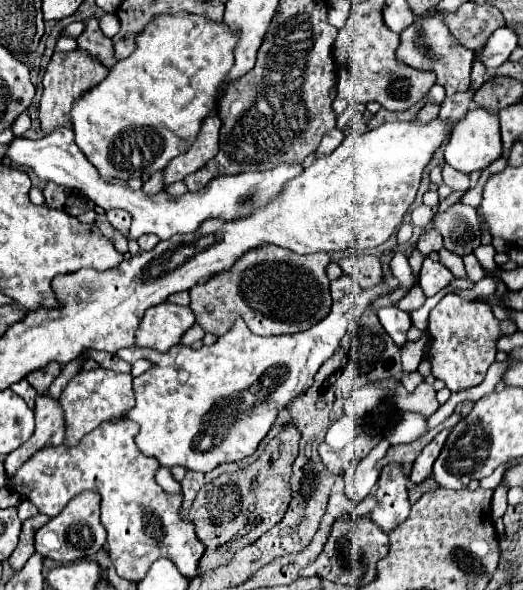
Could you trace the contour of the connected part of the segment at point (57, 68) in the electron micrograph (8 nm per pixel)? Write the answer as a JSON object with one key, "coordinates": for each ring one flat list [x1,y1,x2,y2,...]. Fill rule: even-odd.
{"coordinates":[[71,51,71,53,55,53,49,61,49,67,45,71,43,77,43,97,41,97,41,107,39,107,39,121,41,121,41,129,45,133,53,133,59,127,67,127,73,129,71,125,71,109,73,103,89,89,93,89,95,85,99,85,105,75,107,75,107,67,103,67,97,59,89,57,85,51]]}

